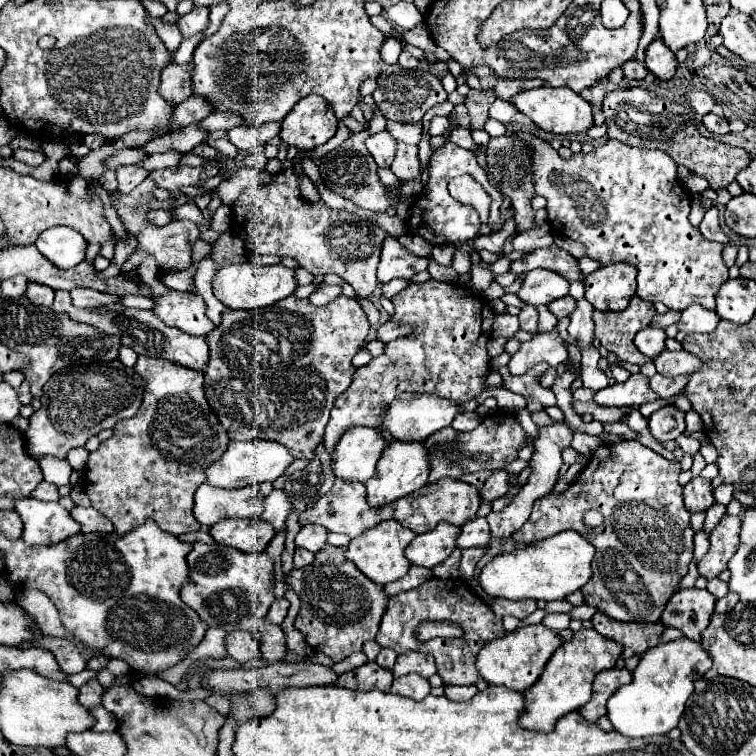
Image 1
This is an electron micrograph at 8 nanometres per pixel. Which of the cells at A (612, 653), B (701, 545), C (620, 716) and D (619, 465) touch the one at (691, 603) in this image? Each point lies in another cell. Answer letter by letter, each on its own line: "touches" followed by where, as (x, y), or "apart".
A: apart
B: apart
C: touches (691, 639)
D: touches (666, 603)

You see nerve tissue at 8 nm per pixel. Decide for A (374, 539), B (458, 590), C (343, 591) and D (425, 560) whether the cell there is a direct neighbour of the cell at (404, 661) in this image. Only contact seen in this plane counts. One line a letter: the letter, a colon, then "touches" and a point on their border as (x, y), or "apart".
A: apart
B: touches (426, 654)
C: apart
D: apart

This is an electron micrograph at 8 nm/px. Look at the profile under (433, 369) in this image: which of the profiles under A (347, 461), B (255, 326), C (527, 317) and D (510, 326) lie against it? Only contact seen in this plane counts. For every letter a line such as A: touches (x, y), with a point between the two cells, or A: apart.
A: touches (349, 428)
B: touches (334, 403)
C: apart
D: touches (492, 325)

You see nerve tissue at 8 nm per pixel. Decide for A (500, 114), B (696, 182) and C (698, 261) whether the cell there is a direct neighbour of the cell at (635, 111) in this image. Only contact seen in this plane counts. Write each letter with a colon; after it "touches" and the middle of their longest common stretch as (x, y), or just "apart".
A: apart
B: touches (702, 176)
C: touches (645, 148)

